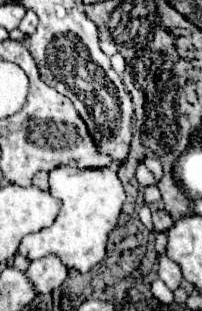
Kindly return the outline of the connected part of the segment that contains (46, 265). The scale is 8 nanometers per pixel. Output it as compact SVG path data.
M46 256L40 260L34 260L28 270L28 280L32 282L36 294L52 294L54 288L58 288L66 280L66 268L56 256Z

